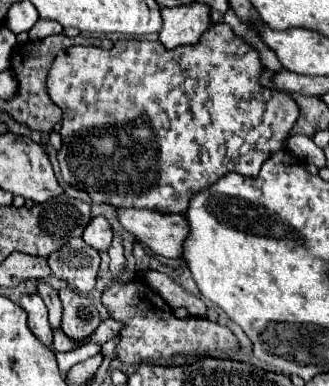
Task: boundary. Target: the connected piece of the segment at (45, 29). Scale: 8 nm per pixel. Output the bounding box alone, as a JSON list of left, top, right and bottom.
[28,19,64,41]

